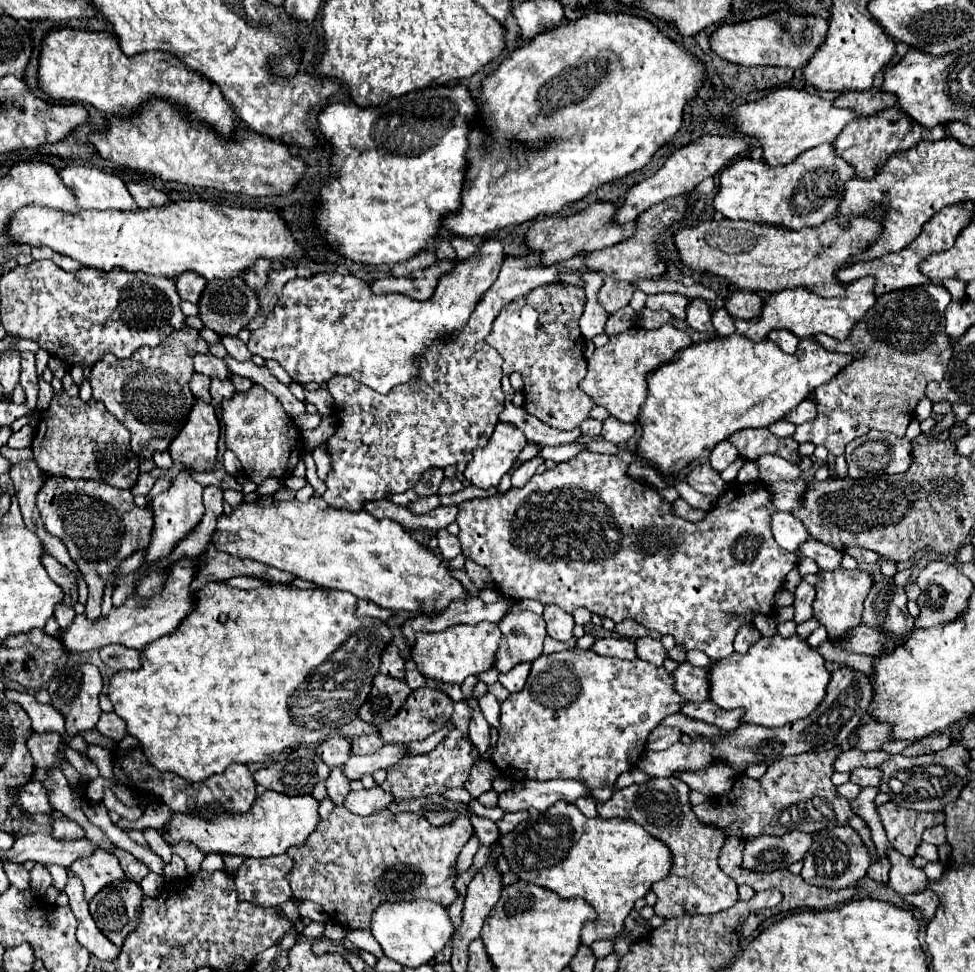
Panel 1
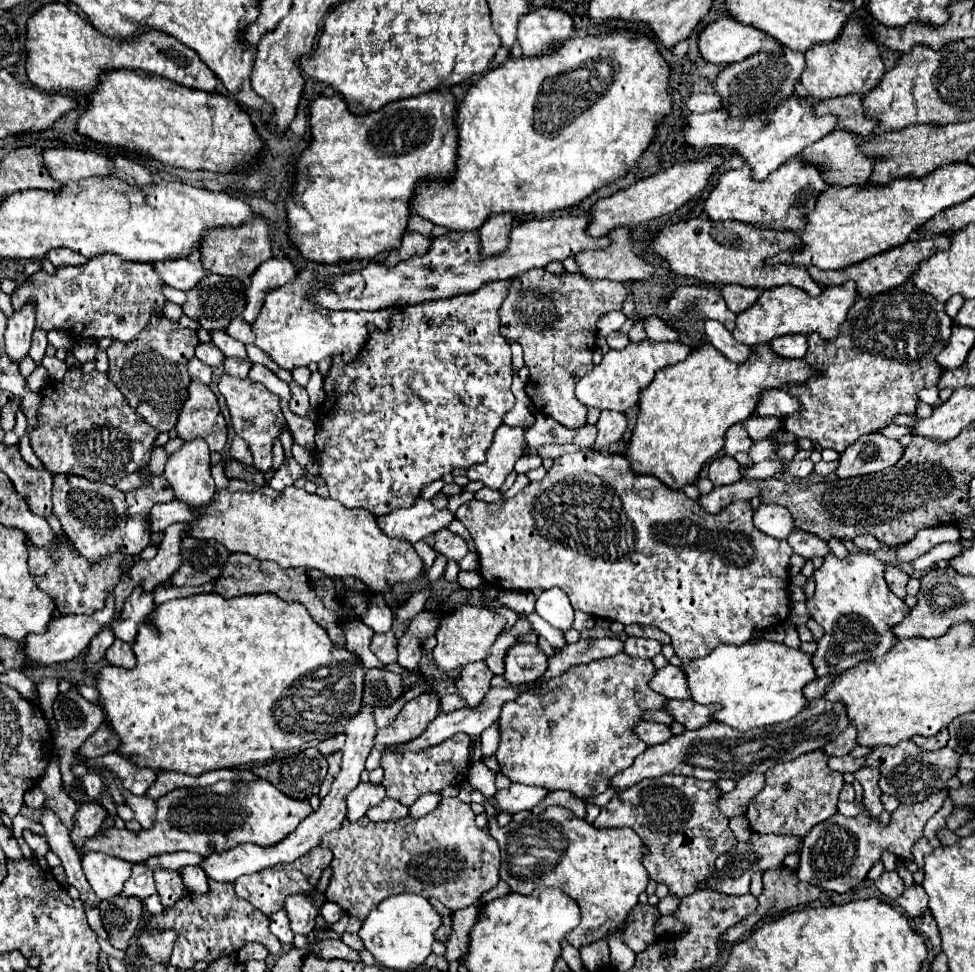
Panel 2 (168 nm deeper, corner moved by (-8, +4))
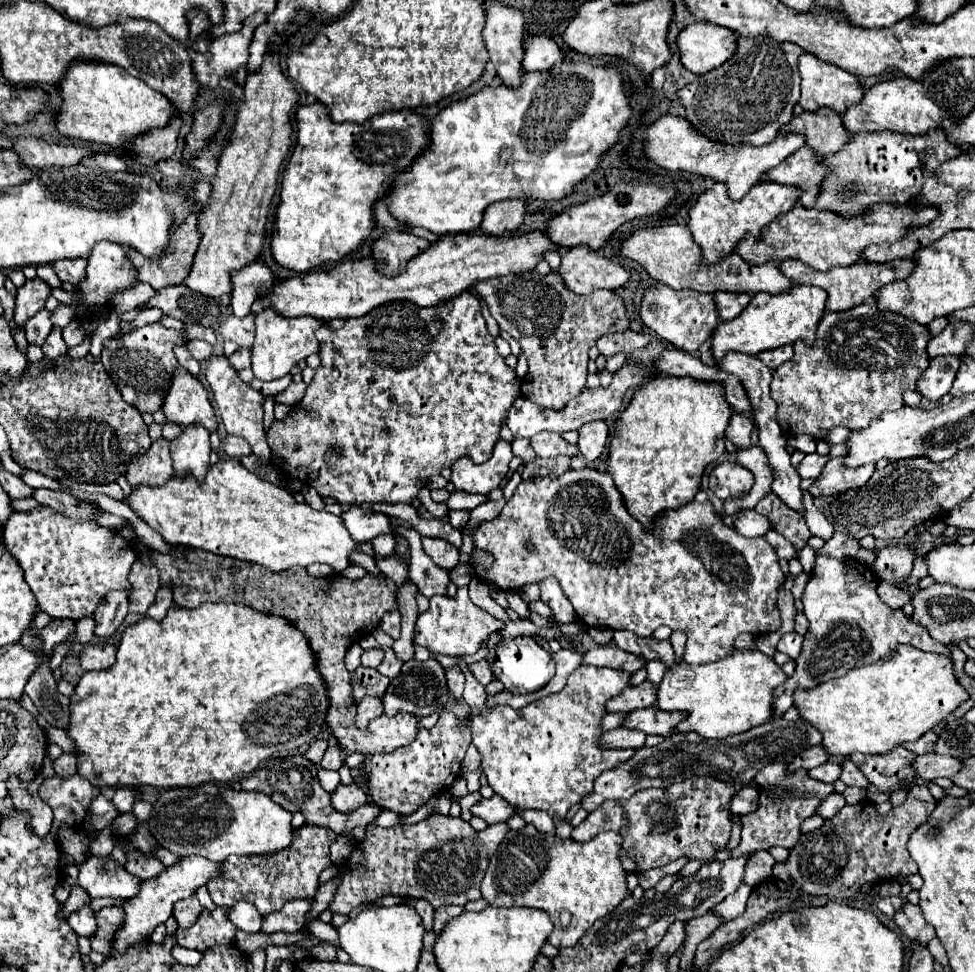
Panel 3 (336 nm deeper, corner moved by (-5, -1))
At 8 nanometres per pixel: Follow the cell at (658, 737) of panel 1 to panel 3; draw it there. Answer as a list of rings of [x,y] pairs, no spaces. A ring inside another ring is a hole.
[[[617,727],[613,731],[607,731],[601,737],[601,743],[605,743],[605,747],[617,747],[617,749],[641,749],[645,745],[647,735],[643,731],[637,729],[627,729],[627,727]]]

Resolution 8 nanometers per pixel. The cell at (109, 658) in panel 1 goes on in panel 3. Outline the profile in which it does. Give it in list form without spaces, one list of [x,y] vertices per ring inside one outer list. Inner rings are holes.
[[[95,643],[87,645],[81,651],[81,667],[85,671],[97,671],[97,669],[109,669],[115,661],[115,645],[111,643]]]

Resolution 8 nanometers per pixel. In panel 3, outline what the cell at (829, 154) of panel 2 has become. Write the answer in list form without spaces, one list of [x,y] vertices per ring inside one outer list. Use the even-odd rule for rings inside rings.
[[[803,145],[781,165],[767,171],[765,179],[785,185],[799,185],[803,189],[799,203],[813,207],[817,197],[821,195],[821,183],[829,177],[829,173],[831,169],[821,161],[821,157],[811,147]]]

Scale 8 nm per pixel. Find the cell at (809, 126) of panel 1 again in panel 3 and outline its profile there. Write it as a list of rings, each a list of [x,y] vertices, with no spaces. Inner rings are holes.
[[[665,115],[657,119],[645,133],[645,153],[651,157],[659,167],[669,171],[689,171],[703,175],[713,181],[723,181],[729,187],[731,199],[743,199],[759,181],[761,177],[785,161],[791,153],[795,153],[801,145],[805,145],[805,135],[801,133],[785,133],[779,135],[773,143],[753,147],[753,145],[727,145],[721,141],[713,141],[701,131],[697,131],[687,119]]]

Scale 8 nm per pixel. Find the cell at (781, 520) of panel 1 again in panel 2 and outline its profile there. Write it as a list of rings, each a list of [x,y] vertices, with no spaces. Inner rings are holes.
[[[762,504],[754,510],[754,524],[760,532],[784,540],[794,530],[794,520],[788,510],[776,504]]]

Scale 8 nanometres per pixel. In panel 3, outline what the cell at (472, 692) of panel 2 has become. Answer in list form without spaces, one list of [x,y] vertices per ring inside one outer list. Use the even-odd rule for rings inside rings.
[[[459,667],[447,669],[447,687],[453,693],[457,701],[463,701],[463,687],[465,687],[465,675],[461,673]]]

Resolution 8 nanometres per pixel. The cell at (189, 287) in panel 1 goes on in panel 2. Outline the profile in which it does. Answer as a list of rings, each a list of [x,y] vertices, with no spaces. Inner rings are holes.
[[[194,250],[188,258],[180,260],[168,260],[168,262],[154,262],[152,264],[156,274],[164,280],[164,284],[178,288],[178,290],[190,290],[204,278],[204,268],[200,262],[200,252]]]

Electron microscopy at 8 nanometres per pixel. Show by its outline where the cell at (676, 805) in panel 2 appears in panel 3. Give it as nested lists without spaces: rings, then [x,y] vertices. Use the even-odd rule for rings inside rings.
[[[695,775],[667,789],[641,789],[625,801],[603,803],[581,825],[605,825],[605,829],[611,825],[611,829],[623,835],[621,861],[627,873],[663,867],[679,857],[713,861],[729,843],[729,803],[733,793],[735,787],[729,783]]]

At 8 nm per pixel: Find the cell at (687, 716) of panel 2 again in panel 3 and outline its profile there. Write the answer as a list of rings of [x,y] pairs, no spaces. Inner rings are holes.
[[[645,707],[645,709],[637,709],[631,711],[629,717],[625,719],[625,727],[629,729],[639,729],[647,735],[663,735],[669,737],[677,731],[677,725],[681,723],[681,719],[685,719],[685,713],[679,711],[661,711],[659,707]]]

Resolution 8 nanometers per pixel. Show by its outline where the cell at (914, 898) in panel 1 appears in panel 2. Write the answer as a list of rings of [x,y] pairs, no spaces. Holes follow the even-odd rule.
[[[926,910],[920,918],[914,918],[914,928],[916,928],[922,936],[926,936],[926,938],[930,940],[932,950],[934,950],[936,954],[942,950],[942,948],[940,948],[940,934],[938,934],[938,928],[936,928],[936,922],[934,922],[930,910]]]

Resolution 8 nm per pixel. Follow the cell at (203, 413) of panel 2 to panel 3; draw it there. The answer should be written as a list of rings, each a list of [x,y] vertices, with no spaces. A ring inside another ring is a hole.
[[[177,369],[177,375],[173,375],[173,387],[169,387],[169,395],[165,397],[163,413],[175,425],[203,425],[209,433],[217,431],[217,417],[207,389],[185,369]]]

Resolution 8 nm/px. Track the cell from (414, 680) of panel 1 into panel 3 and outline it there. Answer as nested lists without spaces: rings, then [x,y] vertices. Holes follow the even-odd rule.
[[[383,647],[383,651],[385,651],[385,659],[383,659],[383,663],[381,663],[377,669],[379,669],[385,677],[395,679],[395,677],[401,673],[403,661],[397,659],[397,655],[395,655],[395,651],[393,651],[391,647]]]

